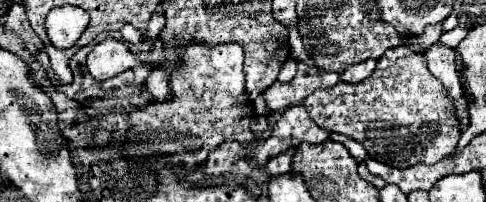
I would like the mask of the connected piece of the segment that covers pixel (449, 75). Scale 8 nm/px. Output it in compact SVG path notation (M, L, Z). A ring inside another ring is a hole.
M433 45L423 53L429 71L445 85L449 97L455 103L455 115L459 119L459 129L465 131L469 127L469 105L463 95L459 75L455 69L455 51L445 45Z

